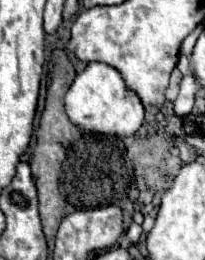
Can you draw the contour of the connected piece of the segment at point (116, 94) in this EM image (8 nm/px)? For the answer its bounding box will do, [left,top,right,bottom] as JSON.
[65,62,145,138]

